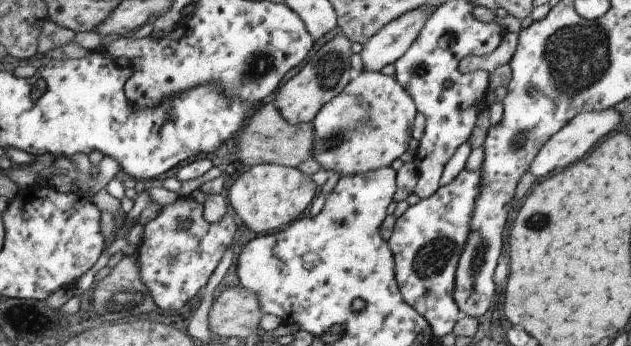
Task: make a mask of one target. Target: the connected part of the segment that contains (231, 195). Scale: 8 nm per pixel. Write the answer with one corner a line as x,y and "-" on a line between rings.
279,164
250,166
240,176
228,180
227,199
241,223
256,234
268,234
283,229
307,212
315,197
315,185
297,168

